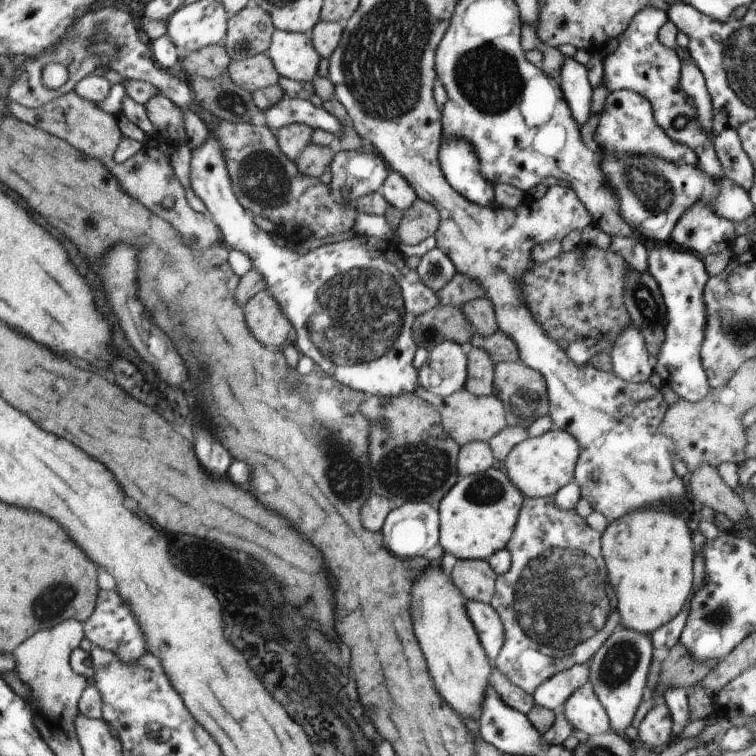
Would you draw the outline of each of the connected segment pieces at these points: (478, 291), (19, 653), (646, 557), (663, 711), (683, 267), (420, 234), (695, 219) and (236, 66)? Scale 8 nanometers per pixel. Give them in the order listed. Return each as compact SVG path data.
M456 272L436 294L437 300L441 300L440 305L450 305L459 308L461 304L465 304L465 302L473 300L473 298L485 297L483 288L475 280L471 280L471 278L467 278L467 276Z
M65 620L61 622L61 626L57 626L55 630L45 630L39 632L37 636L25 640L25 650L23 644L21 648L17 648L15 652L15 660L17 660L17 674L23 683L30 687L33 697L31 707L36 713L36 718L42 715L61 722L67 720L67 724L75 724L75 718L79 718L80 699L85 692L85 688L89 686L89 679L83 674L77 674L71 666L71 654L75 648L81 646L81 642L85 640L85 632L83 632L83 622L79 620Z
M639 508L609 522L603 530L601 553L609 566L609 582L617 588L621 627L633 632L655 632L667 624L692 594L693 550L683 518L671 510Z
M663 704L653 706L639 726L637 726L637 739L647 748L657 754L669 744L672 733L672 720L668 708Z
M646 242L647 271L653 276L665 306L665 329L663 342L659 346L659 354L655 356L652 372L659 376L663 385L667 385L679 398L688 402L699 402L705 399L711 390L707 384L705 372L699 360L699 348L705 333L704 292L707 274L699 258L691 252L675 250L671 246L661 246L660 242Z
M416 199L408 210L402 212L401 221L394 232L399 243L414 246L434 237L439 225L440 216L437 209L423 200Z
M693 204L676 222L669 241L681 244L702 258L731 249L733 222L719 218L705 204Z
M265 53L246 60L232 60L227 72L239 88L251 93L275 85L281 78Z

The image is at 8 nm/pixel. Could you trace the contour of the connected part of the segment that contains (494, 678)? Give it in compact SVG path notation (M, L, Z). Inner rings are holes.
M492 665L491 678L488 680L488 685L493 687L497 692L497 696L508 705L511 709L516 709L518 712L527 713L534 706L532 696L526 694L521 688L512 684L499 668Z

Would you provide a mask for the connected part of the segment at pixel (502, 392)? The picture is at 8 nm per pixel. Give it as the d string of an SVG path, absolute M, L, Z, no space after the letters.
M500 361L494 364L492 379L493 394L500 398L500 401L507 409L506 426L521 426L523 429L529 428L537 418L548 416L546 385L543 376L524 366L518 361Z

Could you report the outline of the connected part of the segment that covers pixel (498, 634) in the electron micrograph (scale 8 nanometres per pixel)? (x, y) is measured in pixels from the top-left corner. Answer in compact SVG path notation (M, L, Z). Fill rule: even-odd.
M465 600L465 614L472 622L473 628L479 634L480 644L492 662L504 645L504 628L499 614L491 604L483 604L475 600Z

